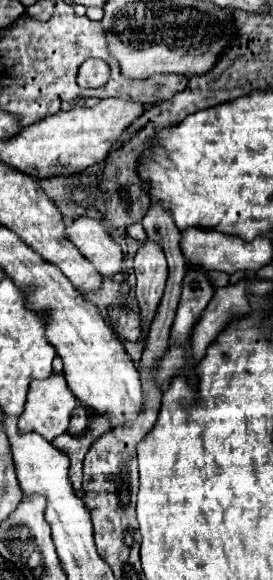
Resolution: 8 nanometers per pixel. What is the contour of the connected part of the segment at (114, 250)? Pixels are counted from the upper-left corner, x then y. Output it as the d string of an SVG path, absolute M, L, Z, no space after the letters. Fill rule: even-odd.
M78 217L66 227L66 235L106 279L122 271L124 253L114 237L104 231L100 217Z

